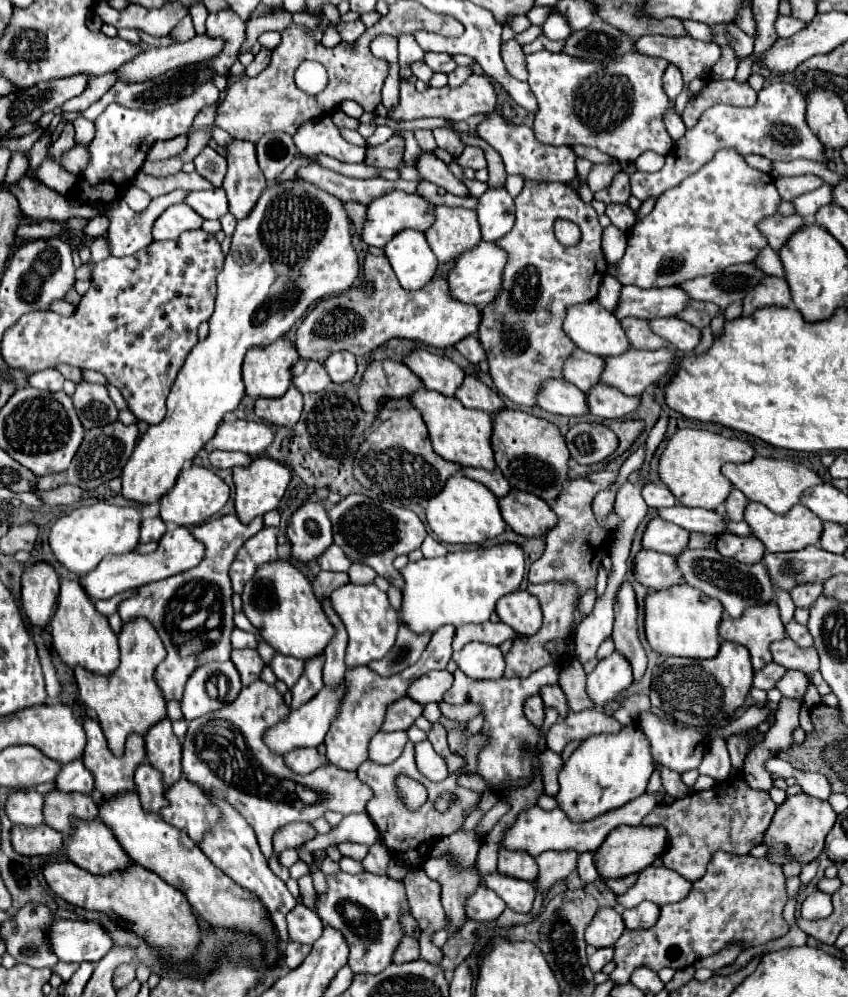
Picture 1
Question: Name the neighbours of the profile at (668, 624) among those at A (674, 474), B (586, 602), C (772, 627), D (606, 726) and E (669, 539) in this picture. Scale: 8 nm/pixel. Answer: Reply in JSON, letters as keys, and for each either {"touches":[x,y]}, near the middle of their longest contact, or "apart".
{"A":"apart","B":"apart","C":{"touches":[718,625]},"D":"apart","E":"apart"}

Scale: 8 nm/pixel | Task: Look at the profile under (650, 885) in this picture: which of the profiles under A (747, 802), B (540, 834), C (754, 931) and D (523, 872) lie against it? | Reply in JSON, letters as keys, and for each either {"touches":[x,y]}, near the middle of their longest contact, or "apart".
{"A":{"touches":[678,873]},"B":"apart","C":{"touches":[681,900]},"D":"apart"}

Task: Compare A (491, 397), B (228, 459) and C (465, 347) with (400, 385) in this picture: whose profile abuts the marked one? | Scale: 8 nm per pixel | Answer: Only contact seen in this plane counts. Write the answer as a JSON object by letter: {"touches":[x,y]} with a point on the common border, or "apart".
{"A":"apart","B":"apart","C":"apart"}

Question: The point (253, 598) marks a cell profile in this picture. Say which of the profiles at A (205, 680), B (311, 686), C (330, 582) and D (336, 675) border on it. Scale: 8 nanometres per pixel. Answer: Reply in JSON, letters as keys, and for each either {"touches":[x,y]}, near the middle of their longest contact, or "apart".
{"A":"apart","B":{"touches":[313,658]},"C":{"touches":[314,594]},"D":{"touches":[332,624]}}

